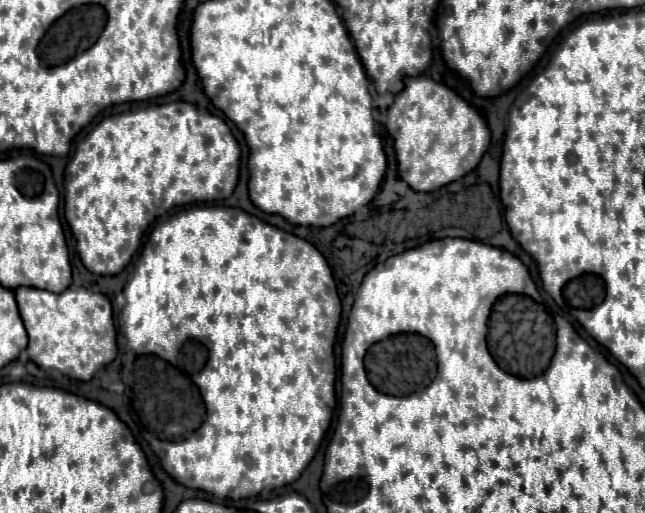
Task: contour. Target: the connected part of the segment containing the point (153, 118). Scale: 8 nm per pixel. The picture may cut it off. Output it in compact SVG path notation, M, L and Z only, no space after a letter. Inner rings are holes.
M187 101L147 105L103 119L75 149L65 169L65 217L77 239L83 265L97 275L115 275L131 261L147 227L173 207L227 199L239 179L241 147L227 123Z

